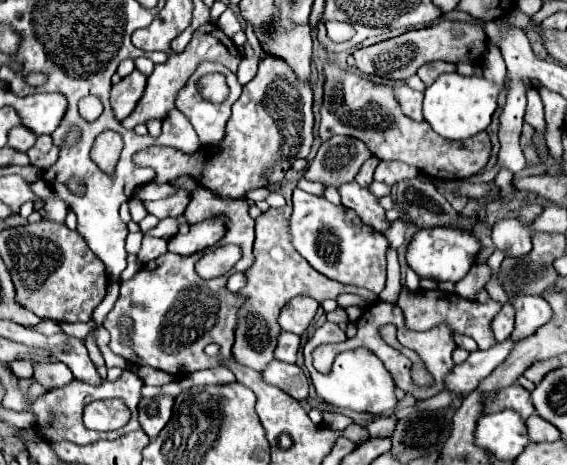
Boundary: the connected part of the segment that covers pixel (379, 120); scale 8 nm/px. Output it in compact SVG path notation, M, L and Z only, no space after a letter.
M338 60L324 62L324 100L320 108L320 140L344 134L362 140L378 160L400 160L416 166L422 174L436 180L464 180L478 174L490 158L490 138L480 132L466 140L446 140L438 136L428 122L416 122L400 112L394 88L388 84L374 84L354 74Z

